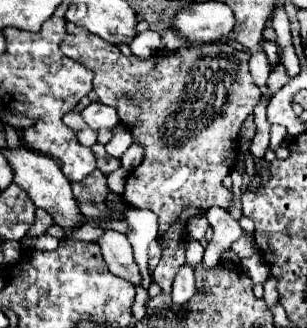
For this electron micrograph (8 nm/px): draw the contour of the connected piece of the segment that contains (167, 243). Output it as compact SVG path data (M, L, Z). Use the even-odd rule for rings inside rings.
M66 23L66 39L62 43L62 53L94 71L92 85L100 101L116 107L120 123L144 149L140 165L134 171L130 171L126 179L124 199L132 207L150 209L158 215L158 243L162 245L162 259L152 271L152 277L162 287L162 293L170 295L174 277L178 269L186 263L188 221L196 215L204 215L210 207L228 209L234 199L234 195L228 189L224 189L222 179L230 173L232 163L238 155L240 127L260 101L258 85L254 83L248 69L250 53L236 51L230 43L204 43L198 47L182 47L174 53L156 53L148 59L142 59L136 55L124 55L116 45L70 23Z

